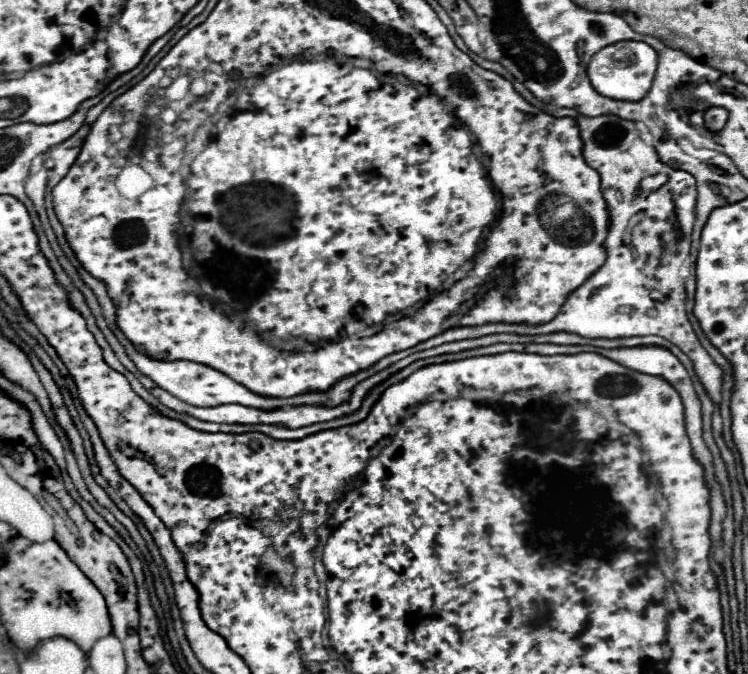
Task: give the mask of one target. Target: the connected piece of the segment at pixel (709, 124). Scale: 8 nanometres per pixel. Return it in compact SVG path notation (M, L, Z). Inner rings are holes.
M708 108L704 114L704 124L712 132L720 132L728 120L728 112L724 108Z

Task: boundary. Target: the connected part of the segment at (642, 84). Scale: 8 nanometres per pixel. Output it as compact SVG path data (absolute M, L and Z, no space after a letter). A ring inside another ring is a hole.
M616 42L600 52L596 52L588 64L588 78L596 92L600 92L606 98L612 100L624 100L624 102L638 102L642 100L654 80L656 72L656 52L646 42Z

